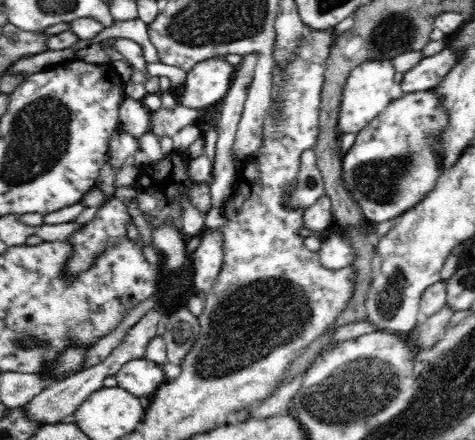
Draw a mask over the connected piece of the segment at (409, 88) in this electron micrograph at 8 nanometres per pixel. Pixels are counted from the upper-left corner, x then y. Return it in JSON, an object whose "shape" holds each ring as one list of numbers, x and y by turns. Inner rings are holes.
{"shape":[[444,49,434,56,424,56,410,72,404,73,403,81,396,87,396,95,434,89,444,80,452,66,456,66,456,51]]}

